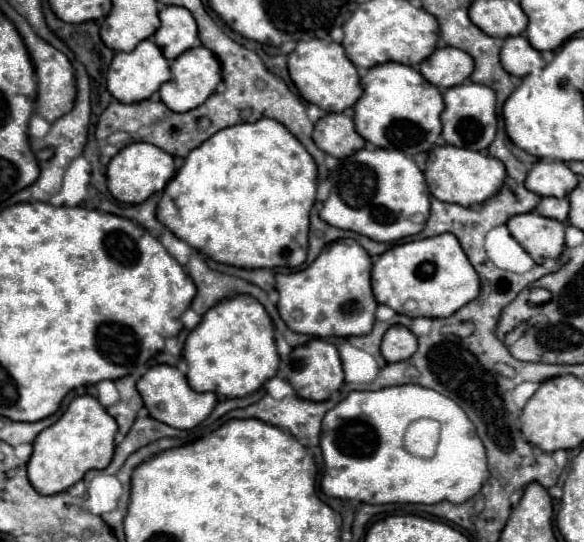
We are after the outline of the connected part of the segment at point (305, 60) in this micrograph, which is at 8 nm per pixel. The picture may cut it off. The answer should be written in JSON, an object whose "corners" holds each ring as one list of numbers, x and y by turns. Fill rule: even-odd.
{"corners":[[320,38,298,42,296,48,288,54,288,70,300,96,324,112,342,112,344,108,354,106,362,96,356,66,346,58,344,48,336,42,326,42]]}

